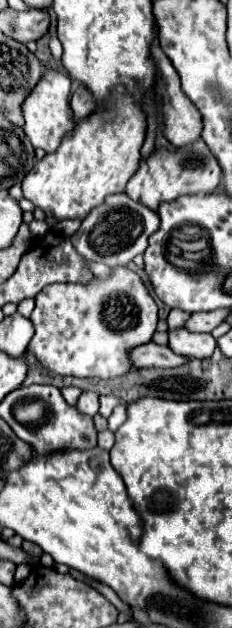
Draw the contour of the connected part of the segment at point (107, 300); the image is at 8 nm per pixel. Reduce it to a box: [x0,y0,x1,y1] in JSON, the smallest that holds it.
[28,267,158,379]

